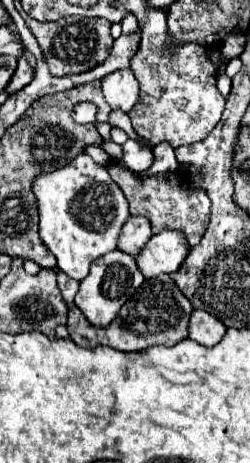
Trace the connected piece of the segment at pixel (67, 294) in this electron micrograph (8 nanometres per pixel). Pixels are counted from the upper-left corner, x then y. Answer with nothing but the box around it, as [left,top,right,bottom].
[58,272,80,304]

